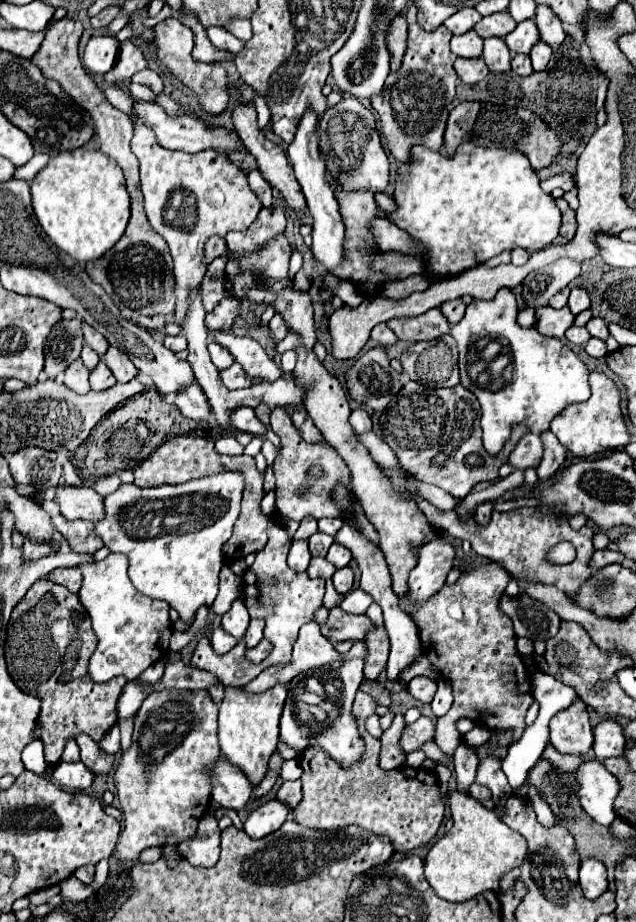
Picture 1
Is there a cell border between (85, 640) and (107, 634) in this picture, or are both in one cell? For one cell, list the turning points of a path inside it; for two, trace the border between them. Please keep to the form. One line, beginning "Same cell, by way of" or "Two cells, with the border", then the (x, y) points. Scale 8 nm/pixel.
Two cells, with the border (80, 601), (91, 619), (92, 629), (97, 637), (97, 647), (88, 661), (87, 668), (89, 678), (92, 679)

